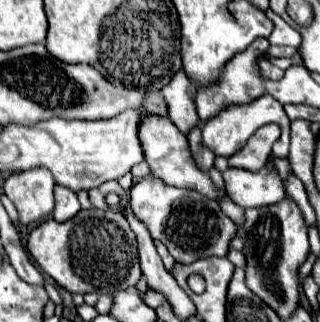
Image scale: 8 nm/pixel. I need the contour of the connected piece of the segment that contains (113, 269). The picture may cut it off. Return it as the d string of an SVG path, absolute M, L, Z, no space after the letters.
M80 211L72 221L40 223L28 237L28 251L38 267L68 293L116 293L136 285L140 279L138 241L120 211Z

